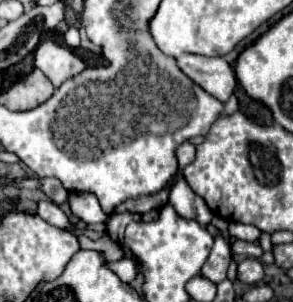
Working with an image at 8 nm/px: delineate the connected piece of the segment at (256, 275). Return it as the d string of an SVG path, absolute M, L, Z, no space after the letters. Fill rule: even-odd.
M248 258L238 264L238 280L244 284L258 284L264 278L262 262L256 258Z

